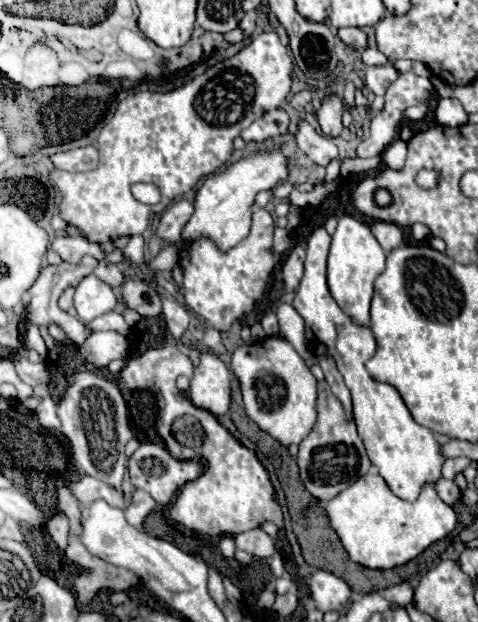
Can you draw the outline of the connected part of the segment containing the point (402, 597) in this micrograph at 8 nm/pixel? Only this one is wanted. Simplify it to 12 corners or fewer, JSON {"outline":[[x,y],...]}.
{"outline":[[408,582],[382,590],[382,596],[398,606],[412,602]]}

